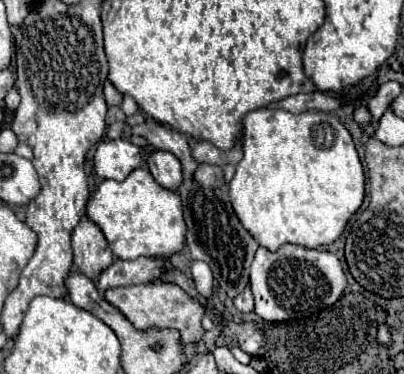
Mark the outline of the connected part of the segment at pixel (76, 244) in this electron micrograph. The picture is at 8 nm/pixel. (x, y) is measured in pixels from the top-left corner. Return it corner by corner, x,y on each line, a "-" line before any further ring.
83,215
79,225
73,229
71,245
75,267
89,279
97,279
99,273
115,261
103,231
87,215

